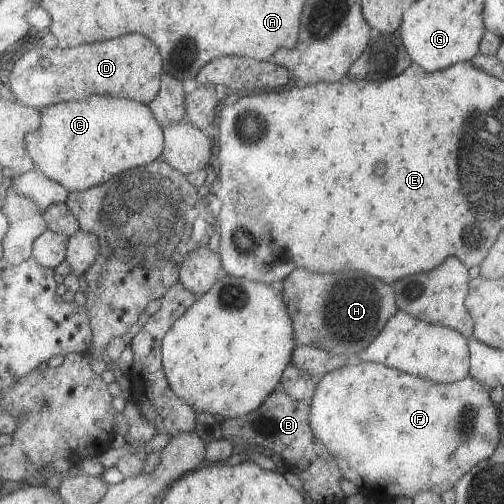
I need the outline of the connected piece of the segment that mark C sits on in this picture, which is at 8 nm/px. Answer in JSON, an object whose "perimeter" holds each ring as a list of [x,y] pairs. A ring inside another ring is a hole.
{"perimeter":[[[92,95],[86,100],[70,101],[47,106],[43,112],[40,130],[27,138],[29,149],[42,169],[52,180],[61,182],[70,192],[85,191],[104,184],[110,177],[127,170],[146,166],[162,157],[165,138],[162,126],[149,105],[114,95]]]}

